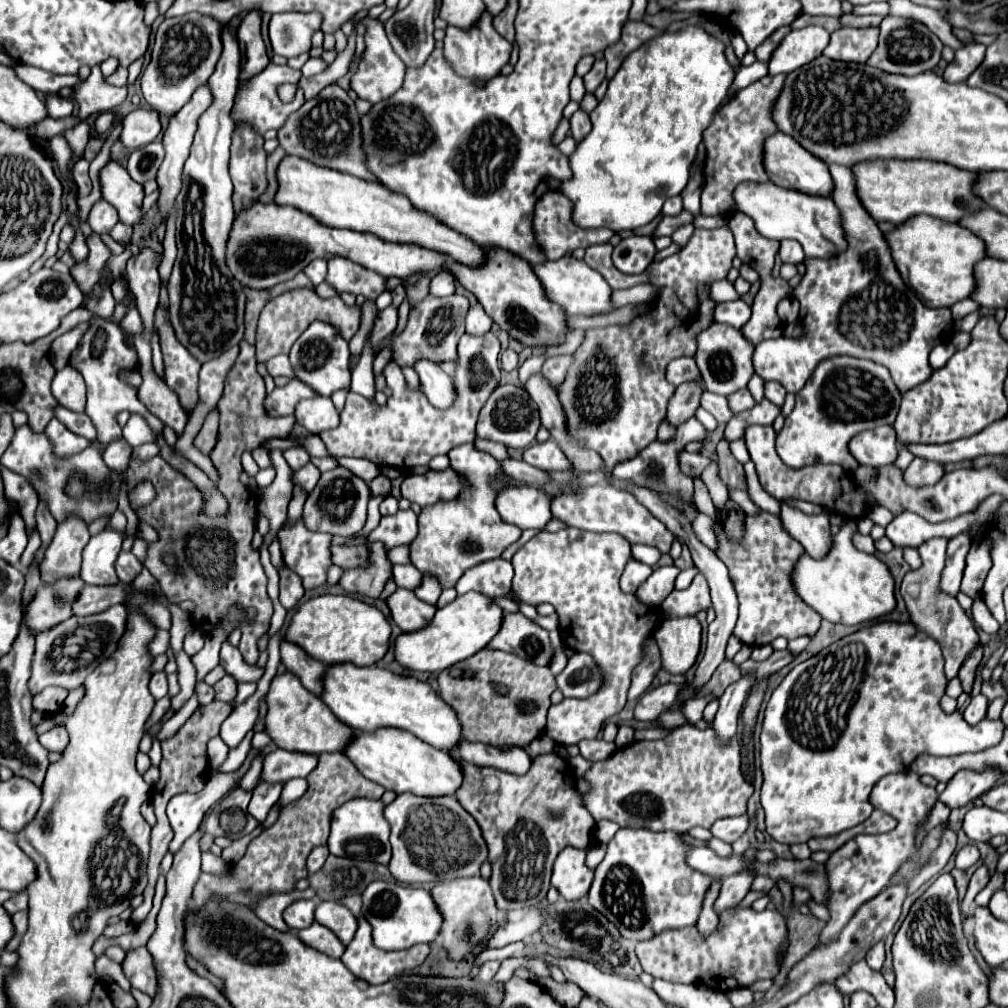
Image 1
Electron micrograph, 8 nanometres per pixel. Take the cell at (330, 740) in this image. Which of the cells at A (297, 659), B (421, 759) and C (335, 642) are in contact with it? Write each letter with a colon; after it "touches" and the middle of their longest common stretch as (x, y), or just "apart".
A: touches (302, 683)
B: touches (348, 741)
C: apart

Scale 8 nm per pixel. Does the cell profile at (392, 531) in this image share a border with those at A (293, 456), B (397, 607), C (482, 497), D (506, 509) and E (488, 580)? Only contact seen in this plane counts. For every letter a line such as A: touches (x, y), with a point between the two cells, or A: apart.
A: apart
B: apart
C: touches (417, 528)
D: apart
E: apart

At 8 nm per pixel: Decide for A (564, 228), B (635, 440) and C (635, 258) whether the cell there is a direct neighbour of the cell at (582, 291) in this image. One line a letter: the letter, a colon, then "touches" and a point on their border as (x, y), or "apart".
A: touches (555, 259)
B: touches (598, 273)
C: apart

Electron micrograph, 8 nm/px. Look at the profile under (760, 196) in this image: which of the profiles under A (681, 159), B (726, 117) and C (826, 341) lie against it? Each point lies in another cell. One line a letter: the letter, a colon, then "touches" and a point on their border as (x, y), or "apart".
A: apart
B: touches (741, 183)
C: touches (843, 234)

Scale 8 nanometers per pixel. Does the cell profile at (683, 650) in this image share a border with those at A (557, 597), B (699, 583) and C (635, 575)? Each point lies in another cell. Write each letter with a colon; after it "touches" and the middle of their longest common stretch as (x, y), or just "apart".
A: touches (658, 626)
B: touches (680, 617)
C: apart

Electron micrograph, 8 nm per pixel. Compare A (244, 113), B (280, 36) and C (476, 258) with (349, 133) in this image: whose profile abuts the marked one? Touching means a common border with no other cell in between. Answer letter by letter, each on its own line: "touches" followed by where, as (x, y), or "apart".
A: touches (290, 114)
B: apart
C: touches (330, 168)

